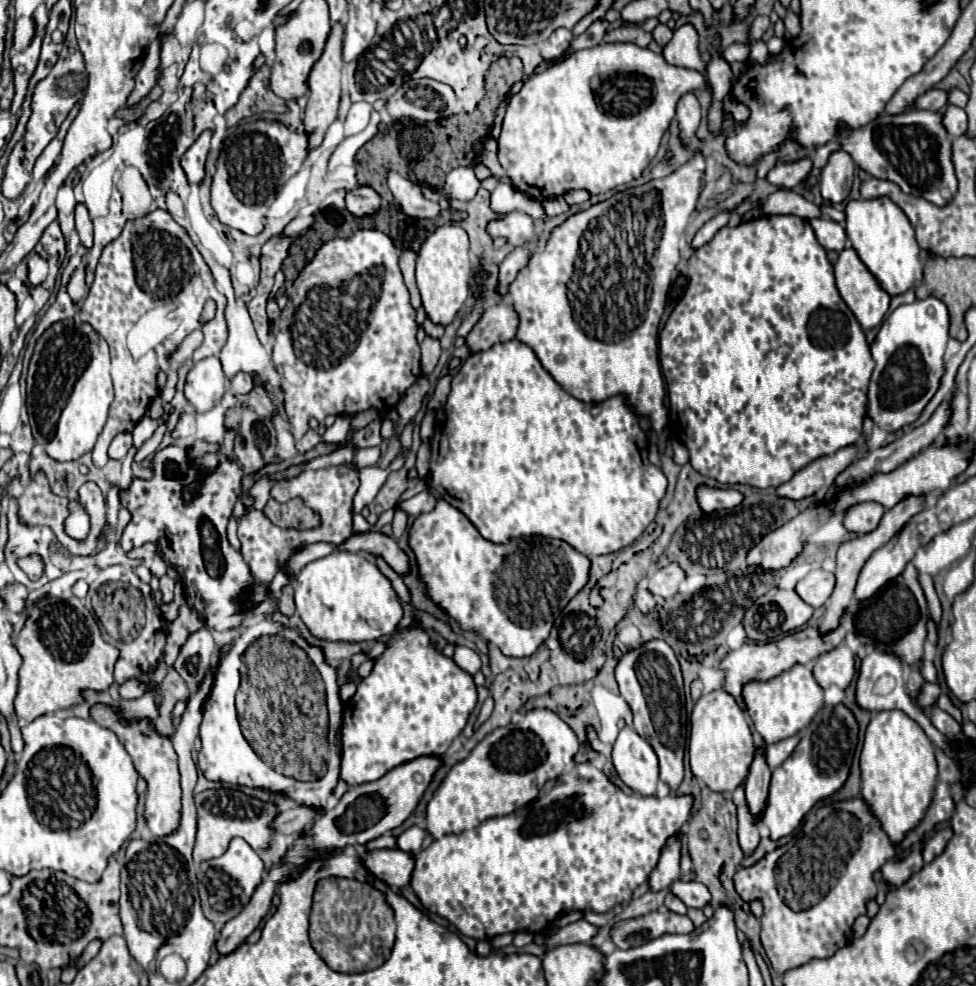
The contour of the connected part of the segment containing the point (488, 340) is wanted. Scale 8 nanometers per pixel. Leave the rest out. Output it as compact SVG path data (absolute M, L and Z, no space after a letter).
M498 303L494 307L484 309L478 323L466 335L466 345L472 355L486 351L496 343L514 339L516 327L518 327L518 319L516 319L516 311L512 311L512 305Z

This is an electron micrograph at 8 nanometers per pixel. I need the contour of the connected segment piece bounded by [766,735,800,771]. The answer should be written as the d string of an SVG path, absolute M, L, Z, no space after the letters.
M792 735L788 739L782 739L780 743L772 743L766 747L766 759L768 759L768 765L772 771L790 757L790 753L798 745L798 741L800 741L800 735Z

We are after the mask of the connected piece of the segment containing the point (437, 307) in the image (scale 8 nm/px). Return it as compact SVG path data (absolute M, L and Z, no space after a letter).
M442 225L434 233L430 233L418 251L416 283L418 283L420 295L422 295L424 309L434 323L440 323L440 325L452 323L458 309L468 299L470 275L472 275L472 263L470 263L470 255L468 255L466 231L458 225Z

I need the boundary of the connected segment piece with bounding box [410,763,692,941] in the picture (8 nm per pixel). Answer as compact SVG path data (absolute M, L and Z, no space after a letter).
M578 763L576 769L580 785L576 785L578 791L566 797L566 801L552 803L548 797L538 797L510 815L488 819L460 835L444 835L420 853L414 853L410 887L424 909L448 919L462 935L486 941L512 931L540 933L572 909L606 913L616 905L628 903L634 889L656 867L666 839L678 833L690 819L692 797L678 797L674 793L664 799L640 797L636 793L626 795L592 763Z

